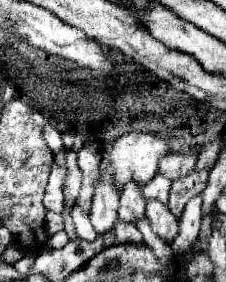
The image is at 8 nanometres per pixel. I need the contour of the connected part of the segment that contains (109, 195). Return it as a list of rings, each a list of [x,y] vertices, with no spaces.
[[[99,178],[95,184],[91,214],[89,214],[97,234],[113,228],[113,222],[117,220],[117,208],[119,208],[119,190],[113,186],[113,182]]]

